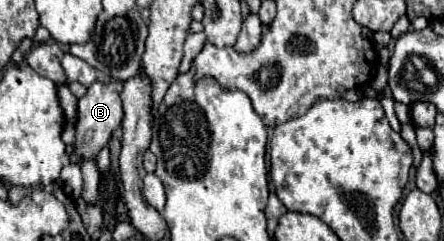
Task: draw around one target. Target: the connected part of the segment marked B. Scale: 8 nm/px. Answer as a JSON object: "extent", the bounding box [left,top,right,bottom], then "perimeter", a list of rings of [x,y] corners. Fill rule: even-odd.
{"extent":[75,80,123,162],"perimeter":[[[113,80],[109,84],[95,82],[87,88],[87,94],[79,100],[77,124],[75,124],[75,152],[79,156],[79,162],[97,158],[99,150],[103,146],[107,146],[113,130],[117,126],[121,126],[121,120],[123,120],[123,106],[121,106],[121,98],[119,98],[121,88],[123,88],[123,82],[117,82],[117,80]]]}

